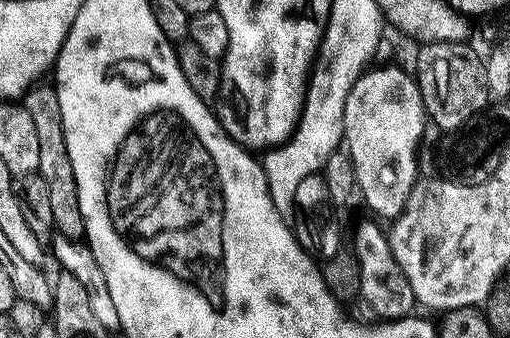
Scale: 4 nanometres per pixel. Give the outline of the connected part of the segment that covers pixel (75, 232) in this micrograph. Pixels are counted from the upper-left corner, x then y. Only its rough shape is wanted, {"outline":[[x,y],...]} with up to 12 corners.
{"outline":[[56,86],[23,96],[39,141],[36,174],[47,185],[56,230],[80,240],[75,169]]}

